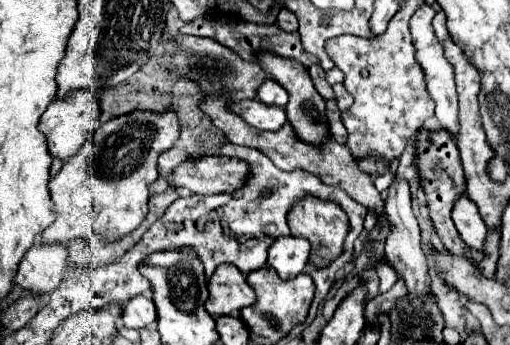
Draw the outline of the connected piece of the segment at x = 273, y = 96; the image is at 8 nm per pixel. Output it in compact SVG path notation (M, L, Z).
M267 78L259 86L259 90L257 90L257 100L263 102L263 104L267 104L267 106L279 106L279 108L283 108L287 104L289 96L287 96L287 92L285 92L283 86L279 86L271 78Z

